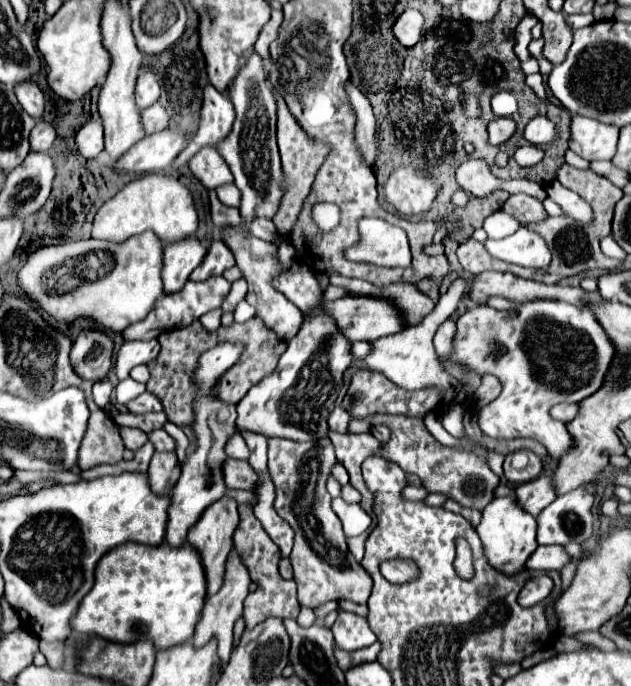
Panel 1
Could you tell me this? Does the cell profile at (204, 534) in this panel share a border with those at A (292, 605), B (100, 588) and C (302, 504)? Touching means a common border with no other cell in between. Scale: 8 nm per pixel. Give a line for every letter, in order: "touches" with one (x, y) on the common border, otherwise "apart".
A: touches (236, 526)
B: touches (203, 564)
C: apart

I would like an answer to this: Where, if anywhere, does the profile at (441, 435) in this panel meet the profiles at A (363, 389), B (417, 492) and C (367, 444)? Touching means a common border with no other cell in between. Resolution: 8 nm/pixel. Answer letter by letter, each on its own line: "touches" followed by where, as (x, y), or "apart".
A: touches (430, 411)
B: apart
C: apart

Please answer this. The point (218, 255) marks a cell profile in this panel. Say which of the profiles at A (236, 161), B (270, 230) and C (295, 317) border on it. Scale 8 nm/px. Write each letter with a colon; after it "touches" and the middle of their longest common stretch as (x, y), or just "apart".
A: apart
B: apart
C: touches (229, 248)

